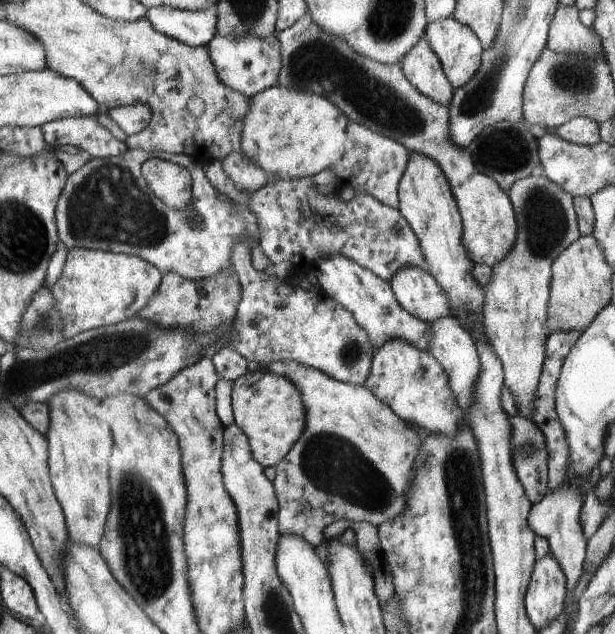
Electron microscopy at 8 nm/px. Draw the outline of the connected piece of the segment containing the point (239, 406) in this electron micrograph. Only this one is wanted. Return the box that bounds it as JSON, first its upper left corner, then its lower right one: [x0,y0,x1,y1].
[232,373,305,467]

